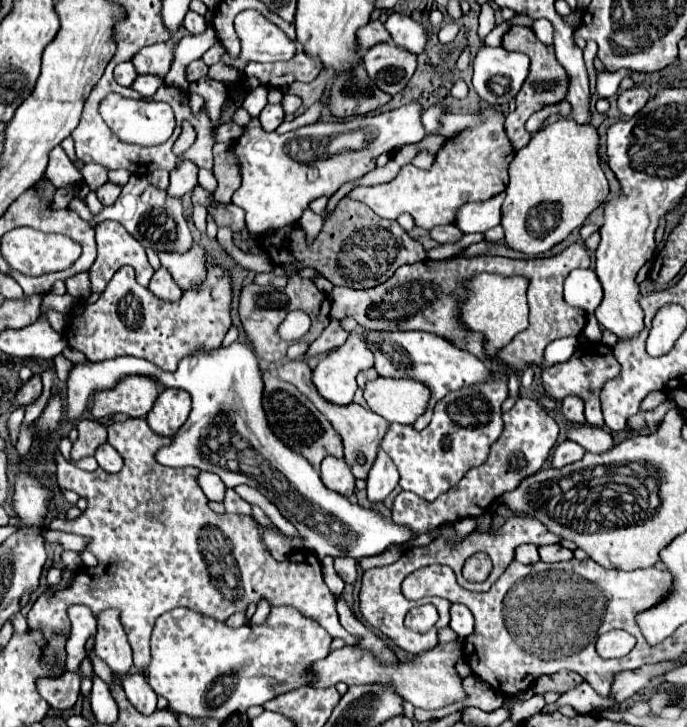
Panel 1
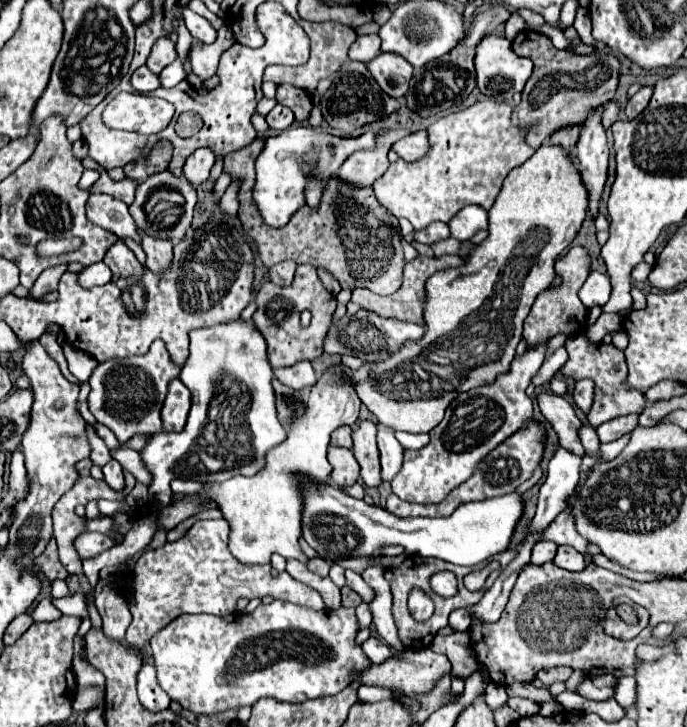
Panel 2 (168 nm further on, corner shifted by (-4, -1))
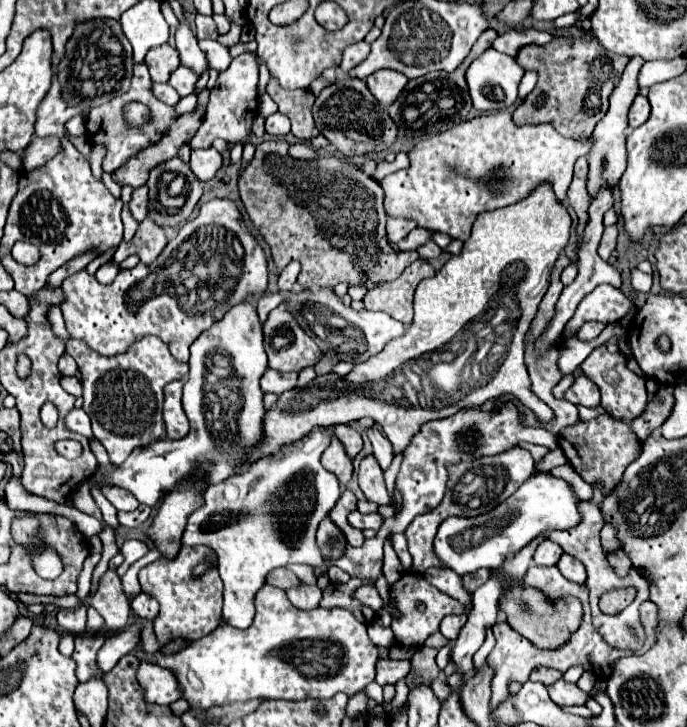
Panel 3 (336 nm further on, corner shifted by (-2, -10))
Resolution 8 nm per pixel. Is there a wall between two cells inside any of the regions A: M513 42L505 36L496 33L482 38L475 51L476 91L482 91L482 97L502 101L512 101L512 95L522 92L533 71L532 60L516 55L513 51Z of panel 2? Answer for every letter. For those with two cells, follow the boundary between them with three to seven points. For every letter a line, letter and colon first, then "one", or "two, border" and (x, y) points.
A: one

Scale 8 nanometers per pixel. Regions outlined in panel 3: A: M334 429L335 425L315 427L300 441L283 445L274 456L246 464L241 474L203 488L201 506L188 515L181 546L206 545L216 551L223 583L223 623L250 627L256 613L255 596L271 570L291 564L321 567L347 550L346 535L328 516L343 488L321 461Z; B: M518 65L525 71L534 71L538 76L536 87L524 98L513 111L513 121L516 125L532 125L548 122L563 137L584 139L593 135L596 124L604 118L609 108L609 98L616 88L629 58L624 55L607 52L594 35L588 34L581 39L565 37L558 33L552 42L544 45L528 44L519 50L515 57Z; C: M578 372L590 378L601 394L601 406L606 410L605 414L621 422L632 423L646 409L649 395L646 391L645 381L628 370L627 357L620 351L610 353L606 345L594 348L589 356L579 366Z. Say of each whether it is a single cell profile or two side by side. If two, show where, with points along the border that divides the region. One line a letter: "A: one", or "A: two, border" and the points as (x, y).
A: two, border (327, 514), (317, 525), (314, 535), (315, 544), (324, 562)
B: one
C: one

